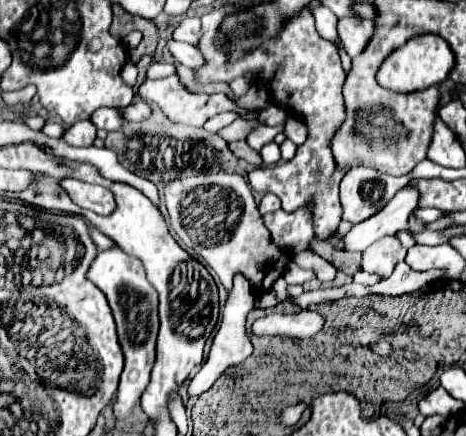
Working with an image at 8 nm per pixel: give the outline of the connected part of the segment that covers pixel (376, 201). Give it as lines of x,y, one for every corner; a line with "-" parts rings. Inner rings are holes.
353,167
341,181
343,219
359,223
379,211
399,187
405,187
409,177
383,175
371,167

